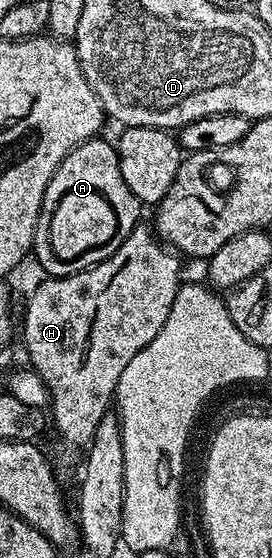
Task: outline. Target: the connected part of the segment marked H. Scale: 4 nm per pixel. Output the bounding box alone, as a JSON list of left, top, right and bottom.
[21,224,181,450]

